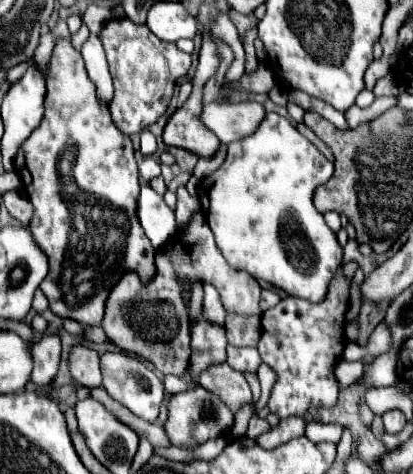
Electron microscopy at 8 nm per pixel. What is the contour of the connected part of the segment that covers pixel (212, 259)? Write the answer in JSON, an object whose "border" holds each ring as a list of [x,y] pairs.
{"border":[[[197,213],[191,219],[189,227],[179,231],[171,239],[171,243],[167,243],[163,249],[157,249],[155,261],[157,273],[149,283],[141,283],[135,271],[125,271],[121,275],[107,297],[101,327],[115,347],[153,363],[155,369],[159,369],[163,375],[175,375],[179,379],[191,381],[193,377],[187,371],[191,357],[187,355],[189,321],[185,313],[185,303],[181,299],[179,279],[183,279],[187,285],[191,285],[193,281],[207,281],[215,285],[221,293],[223,307],[239,315],[263,315],[259,309],[261,287],[257,279],[251,277],[247,271],[233,269],[227,263],[223,253],[219,253],[215,237],[201,213]]]}

